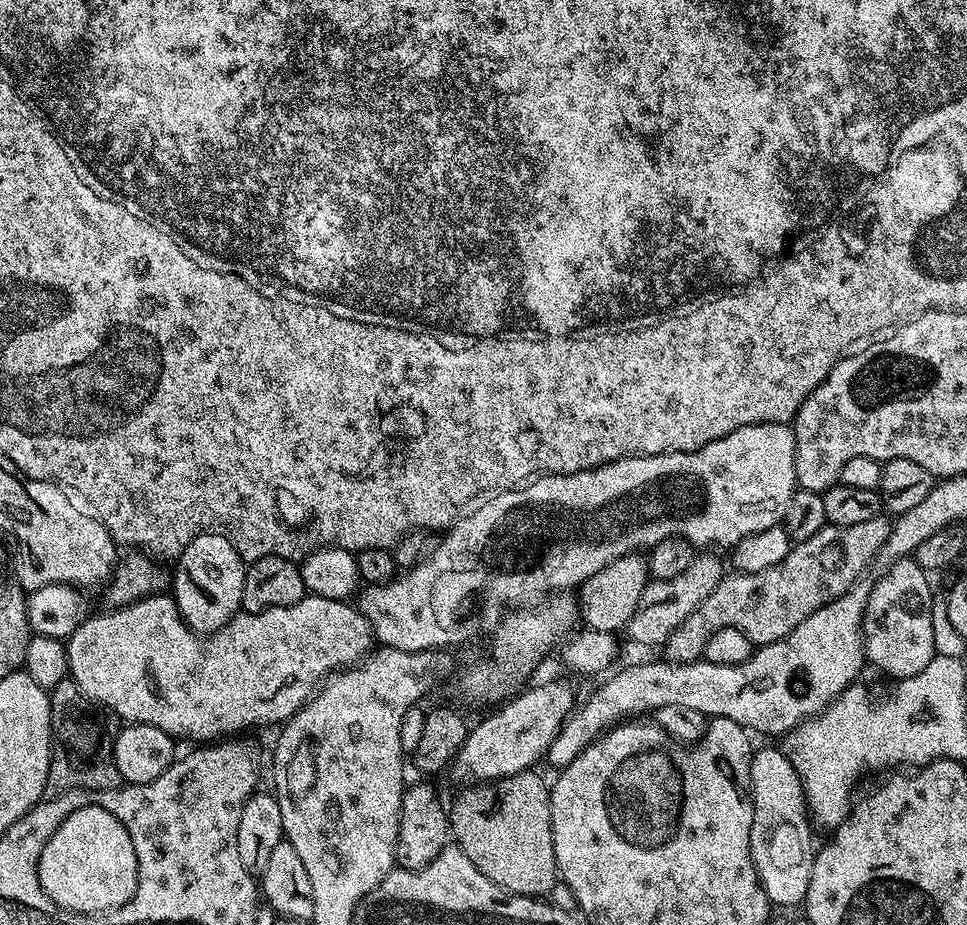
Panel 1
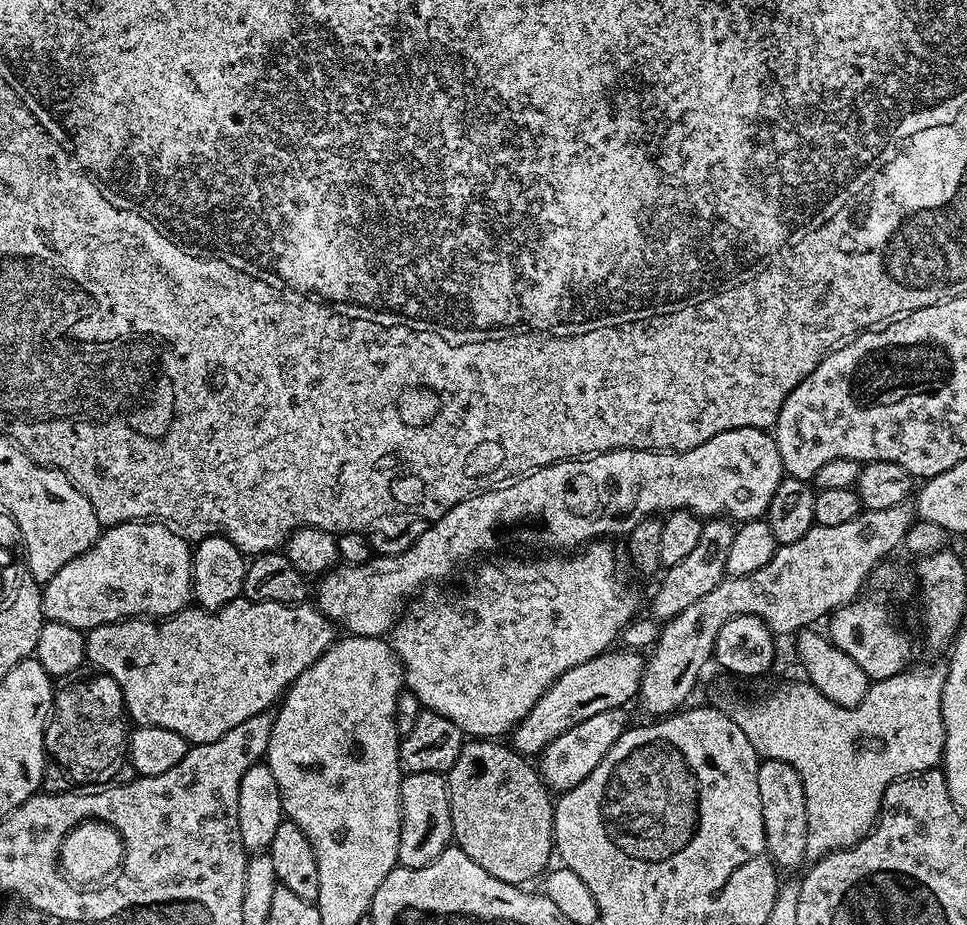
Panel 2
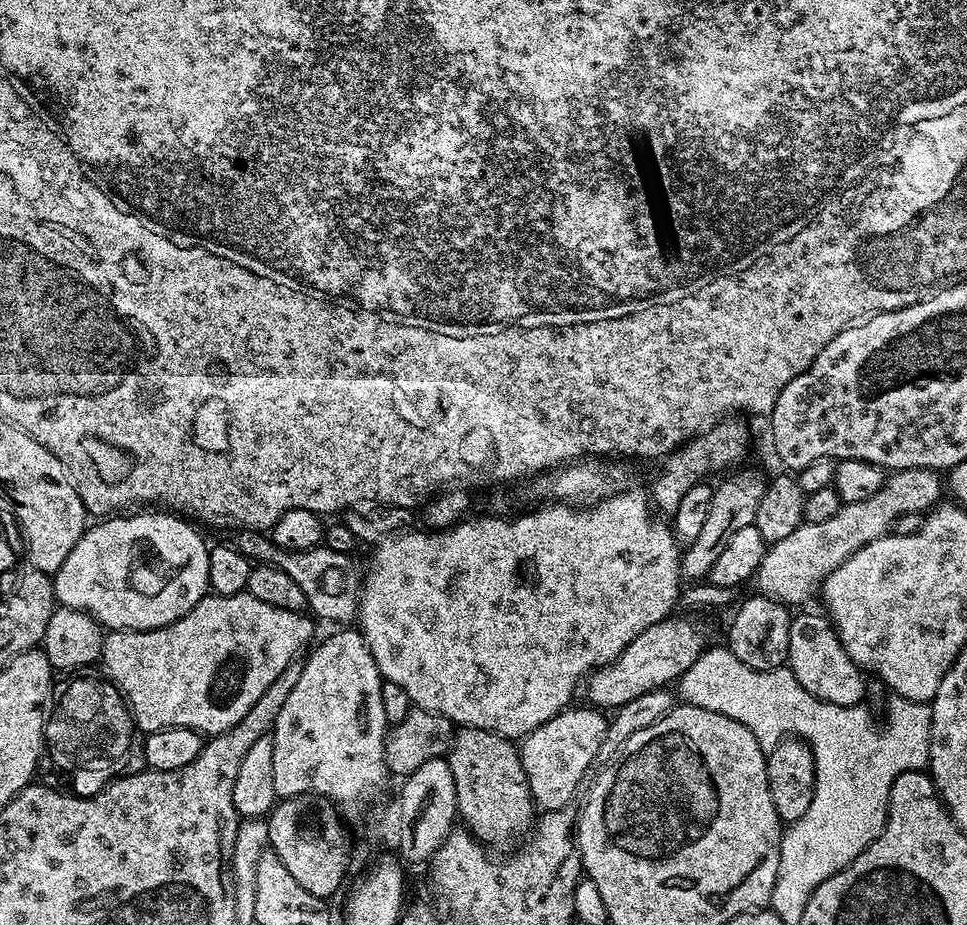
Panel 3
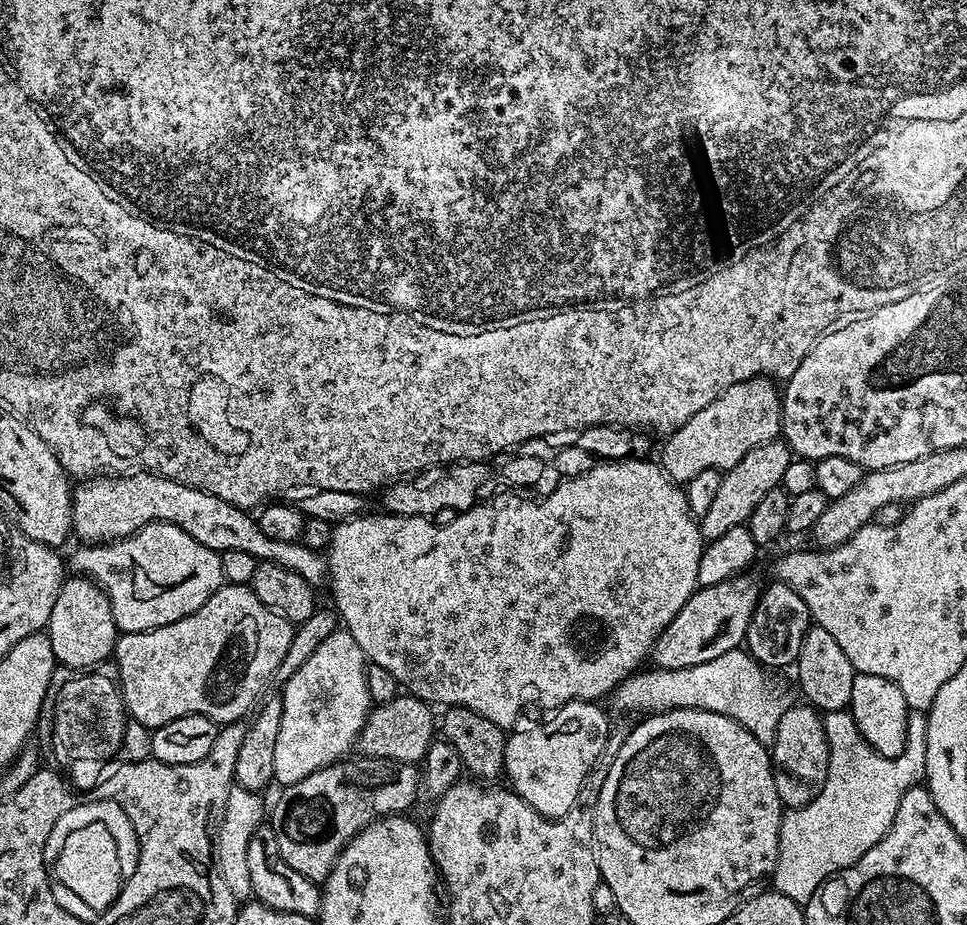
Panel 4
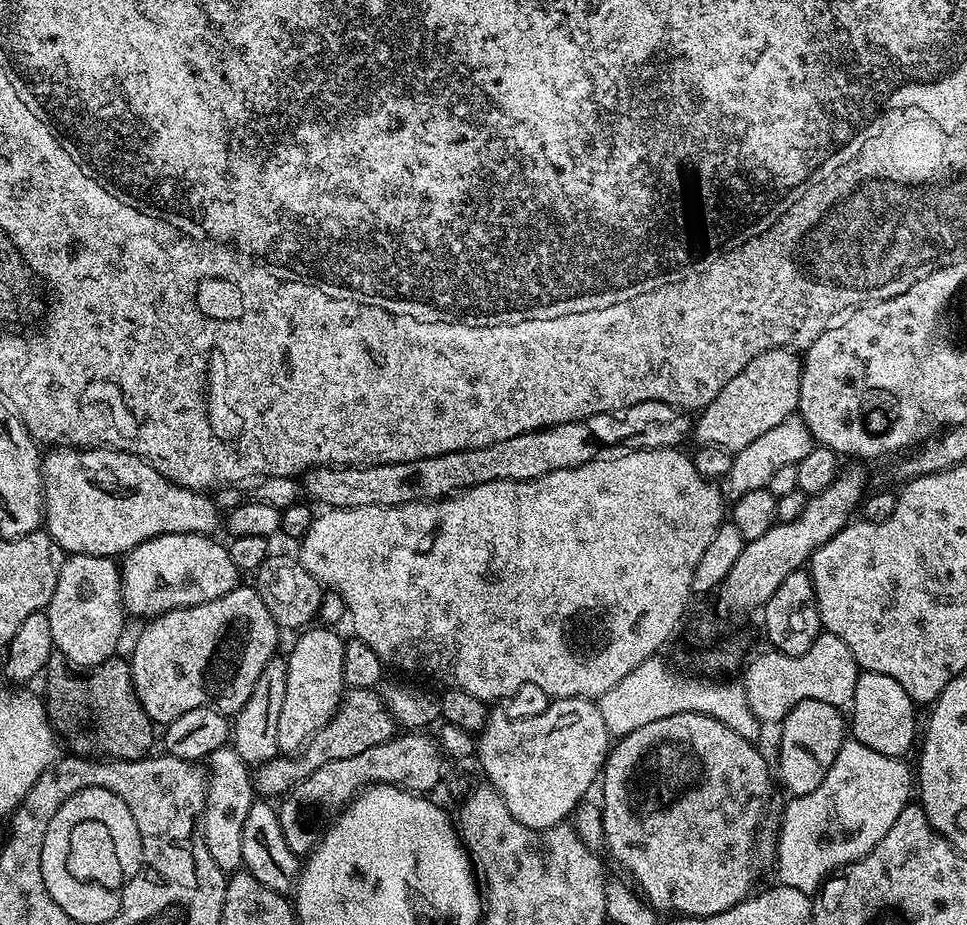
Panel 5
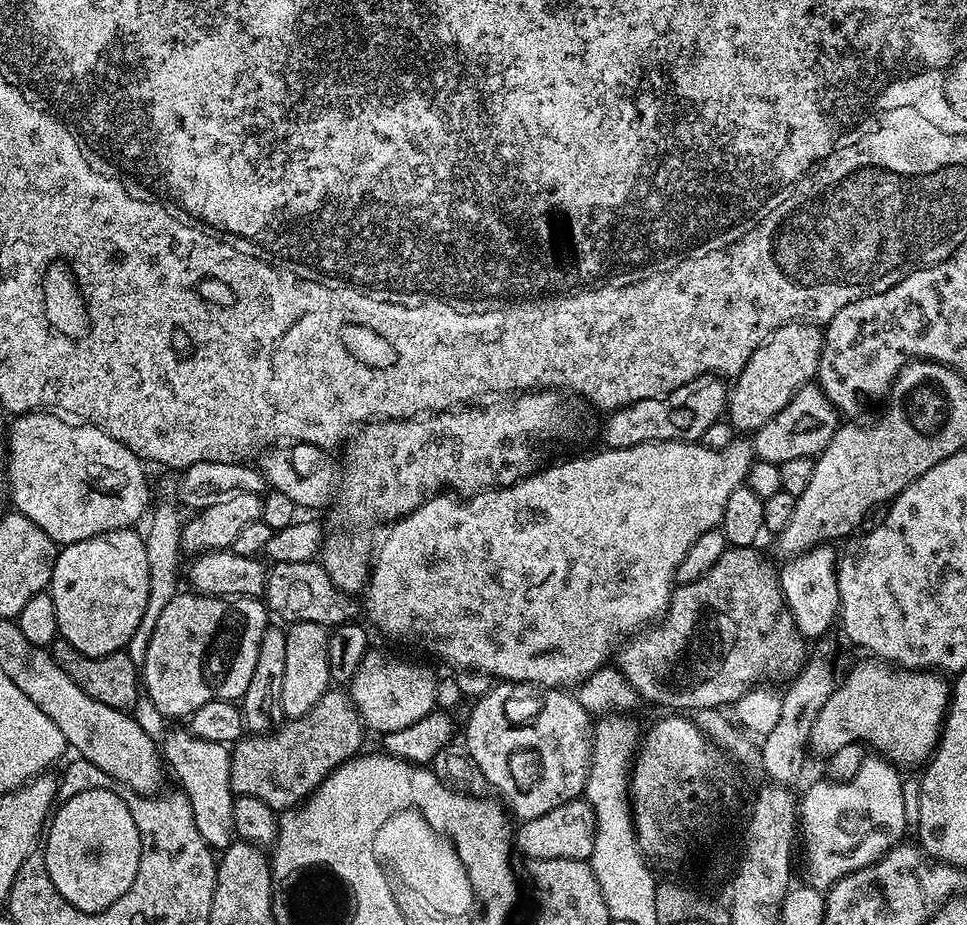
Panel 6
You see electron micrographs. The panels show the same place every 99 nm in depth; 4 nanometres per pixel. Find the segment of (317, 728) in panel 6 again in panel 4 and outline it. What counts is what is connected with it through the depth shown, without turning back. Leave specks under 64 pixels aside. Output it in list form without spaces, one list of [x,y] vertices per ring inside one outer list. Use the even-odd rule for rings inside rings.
[[[398,694],[390,702],[377,704],[368,713],[366,722],[360,731],[360,737],[356,739],[355,747],[361,748],[363,755],[378,760],[395,760],[398,764],[416,764],[423,761],[426,750],[431,746],[438,732],[438,724],[432,720],[433,709],[425,701],[419,700],[411,694]]]

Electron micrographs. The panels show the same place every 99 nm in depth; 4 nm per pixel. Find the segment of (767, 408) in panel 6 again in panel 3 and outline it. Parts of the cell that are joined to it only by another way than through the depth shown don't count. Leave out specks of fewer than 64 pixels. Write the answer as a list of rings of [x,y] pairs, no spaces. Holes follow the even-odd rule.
[[[725,418],[715,424],[707,432],[692,437],[687,444],[663,457],[664,469],[660,477],[652,484],[650,500],[657,513],[671,514],[678,510],[678,502],[682,502],[682,494],[690,490],[690,486],[701,483],[711,472],[724,468],[727,464],[736,464],[748,452],[748,428],[740,418]]]

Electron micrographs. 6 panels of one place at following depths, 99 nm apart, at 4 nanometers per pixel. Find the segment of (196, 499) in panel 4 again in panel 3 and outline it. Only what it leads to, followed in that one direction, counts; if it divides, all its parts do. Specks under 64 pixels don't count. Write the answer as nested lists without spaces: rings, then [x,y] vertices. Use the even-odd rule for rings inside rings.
[[[240,530],[235,533],[234,547],[249,561],[270,564],[281,568],[298,586],[302,586],[302,594],[306,594],[307,611],[317,621],[329,620],[332,626],[344,626],[355,621],[360,607],[360,585],[362,583],[362,568],[355,564],[347,552],[330,550],[326,547],[311,548],[301,552],[282,550],[271,538],[263,532]]]

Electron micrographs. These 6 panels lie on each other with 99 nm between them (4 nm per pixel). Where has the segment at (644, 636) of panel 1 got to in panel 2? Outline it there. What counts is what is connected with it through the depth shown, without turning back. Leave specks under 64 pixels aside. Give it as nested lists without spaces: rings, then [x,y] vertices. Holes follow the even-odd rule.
[[[708,518],[702,526],[702,538],[698,538],[698,546],[694,546],[687,558],[682,558],[674,566],[670,566],[659,577],[660,585],[652,596],[651,615],[661,622],[667,622],[682,614],[686,606],[694,606],[698,598],[710,594],[714,586],[726,579],[726,557],[730,551],[730,542],[734,542],[737,525],[727,518]]]

